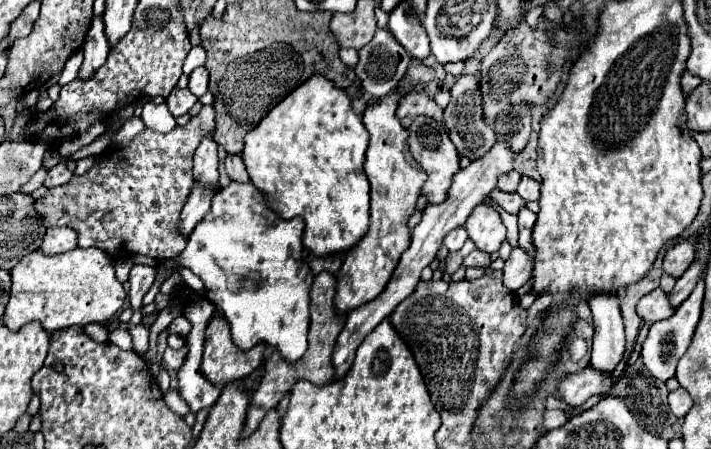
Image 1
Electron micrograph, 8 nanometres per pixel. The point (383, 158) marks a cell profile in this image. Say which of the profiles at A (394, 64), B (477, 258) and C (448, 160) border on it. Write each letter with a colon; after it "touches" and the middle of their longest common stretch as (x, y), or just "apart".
A: touches (388, 92)
B: apart
C: touches (416, 161)

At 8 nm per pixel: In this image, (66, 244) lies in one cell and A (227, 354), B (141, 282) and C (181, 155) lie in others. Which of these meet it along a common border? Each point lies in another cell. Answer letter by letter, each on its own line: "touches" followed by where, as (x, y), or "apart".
A: apart
B: apart
C: touches (67, 226)

